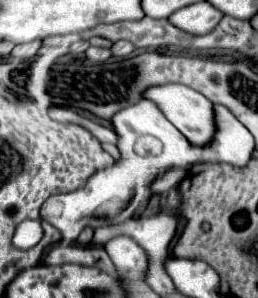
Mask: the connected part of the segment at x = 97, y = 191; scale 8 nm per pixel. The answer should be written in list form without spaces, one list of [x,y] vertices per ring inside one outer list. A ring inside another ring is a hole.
[[[140,101],[122,109],[112,117],[114,131],[118,135],[118,151],[120,159],[114,161],[110,167],[96,171],[80,189],[66,193],[66,195],[52,195],[40,209],[40,217],[48,221],[52,227],[60,231],[63,241],[75,241],[84,231],[84,227],[108,227],[120,225],[134,217],[144,201],[152,197],[150,185],[166,171],[180,167],[188,169],[190,165],[204,163],[204,147],[192,147],[184,135],[160,113],[160,109],[152,101]],[[142,137],[156,137],[162,145],[160,153],[156,155],[140,155],[136,151],[136,143]]]

